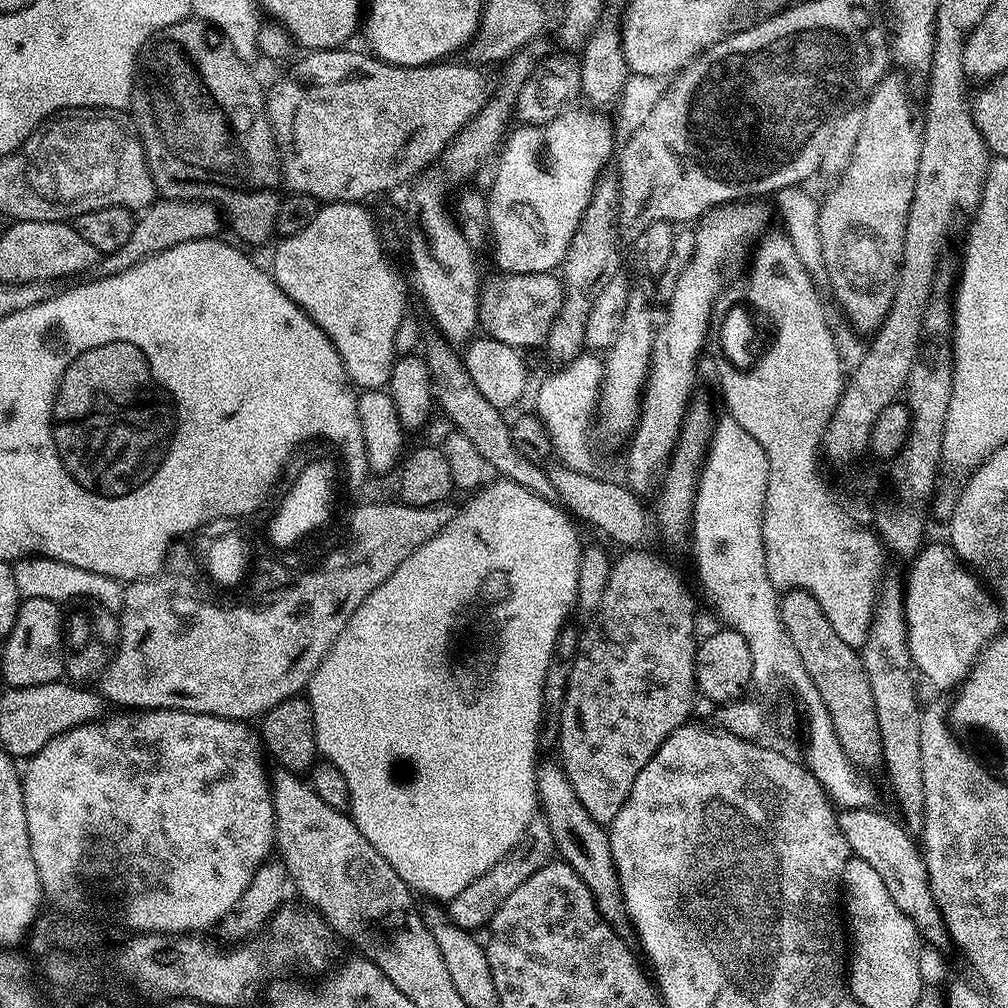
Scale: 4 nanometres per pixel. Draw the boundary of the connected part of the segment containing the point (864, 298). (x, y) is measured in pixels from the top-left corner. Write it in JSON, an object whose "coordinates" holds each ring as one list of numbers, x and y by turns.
{"coordinates":[[885,75,884,79,868,93,866,103,863,105,864,117,862,118,862,131,858,133,858,142,854,145,854,154,850,158,850,166,835,181,832,193,820,204,820,213,816,216,818,234,822,242,822,262,824,263,824,276,828,284,832,287,832,296,840,303,840,308,844,311,844,316,860,332,871,334,877,332,894,302,894,290,898,282,900,273,900,263,902,262,902,250,904,249,904,235,906,234,906,222,910,214,910,202,914,198,914,182,918,178,918,158,922,154,922,134,924,125,921,117,912,109,912,100,908,97,908,88,904,85,905,77]]}

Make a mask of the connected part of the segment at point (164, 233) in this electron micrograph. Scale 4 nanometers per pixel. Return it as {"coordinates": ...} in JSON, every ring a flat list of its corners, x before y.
{"coordinates":[[157,199,136,216,136,225,128,241,118,250,99,257,94,269,95,275,101,277,122,274,122,270,130,270,130,266,142,262,146,257,162,250,170,250,170,246,219,237,220,219,222,216,215,204,207,204,201,200]]}

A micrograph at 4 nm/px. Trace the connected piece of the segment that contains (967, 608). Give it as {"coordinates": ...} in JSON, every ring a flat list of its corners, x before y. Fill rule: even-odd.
{"coordinates":[[931,543,921,547,920,551,916,553,914,559,911,561,911,564,913,563,912,569,908,572,908,584,906,583,906,587,904,588,904,617,908,623,908,649,912,655,912,663,915,671,919,673,919,675,921,672,921,674,936,688,949,688,949,690,952,690,963,683,965,676,968,675,968,671,976,664,976,660,980,656,980,651,984,649,991,640,996,639,998,633,1001,631,1000,623,1002,623,1002,617,997,601,994,599,991,591,965,567,955,550,947,543,930,544]]}

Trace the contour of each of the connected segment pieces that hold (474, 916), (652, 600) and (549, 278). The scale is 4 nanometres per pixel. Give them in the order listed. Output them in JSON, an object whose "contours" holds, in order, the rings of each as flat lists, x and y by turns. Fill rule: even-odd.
{"contours":[[[533,818,526,826,519,842,498,863,490,866,490,870,486,870,482,878,470,882,470,886,466,886,462,894,447,901,446,911,449,920,471,933,475,933,476,928,482,927,483,924,485,927,498,910,498,906,502,906,502,902,506,902,506,898,510,898,510,894,514,894,514,890,518,890,518,886,522,886,522,882,530,878,530,874,542,870,542,866,546,866,553,859,555,852,556,843,550,834,550,826,542,818]],[[628,550,623,553,624,557,620,561,612,564,612,573,606,582,606,594,602,594,602,602,598,610,587,621,588,629,580,632,580,645,578,654,574,658,574,670,570,670,570,682,564,695,564,705,560,711,560,738,558,741,558,756,564,766,566,778,570,778,570,786,574,786,574,794,586,806,590,818,594,822,605,826,611,826,614,818,618,818,618,810,626,802,630,794,630,786,634,786,634,778,642,774,642,766,654,758,658,746,674,734,682,725,689,723,692,707,698,701,698,689,696,686,696,646,698,635,696,636,696,600,692,597,692,592,688,589,688,584,663,560,660,556,655,556,652,550]],[[555,271,539,272,538,274,514,274,505,272,495,274,480,285,480,319,479,327,490,339,505,343,517,350,536,348,545,343,550,334,550,326,554,326,554,318,558,318,558,310,562,310,564,301,564,282]]]}

